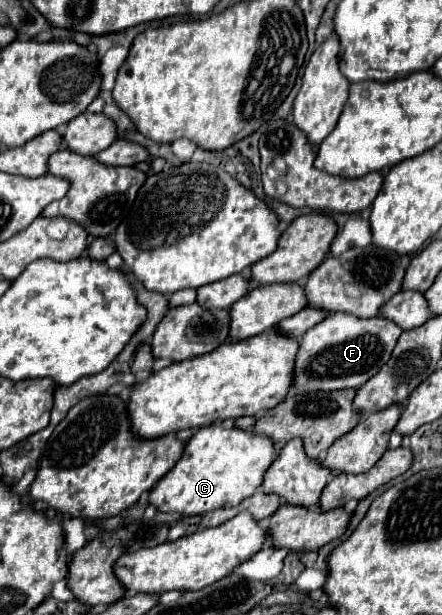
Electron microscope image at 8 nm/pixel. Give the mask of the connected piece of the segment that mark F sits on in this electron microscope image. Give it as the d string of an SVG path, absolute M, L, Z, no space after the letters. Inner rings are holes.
M327 315L319 325L309 329L299 339L299 353L295 363L293 391L317 391L317 389L347 389L361 387L379 367L383 367L393 353L393 347L403 331L383 317L357 319L353 315ZM379 357L379 367L377 367Z

